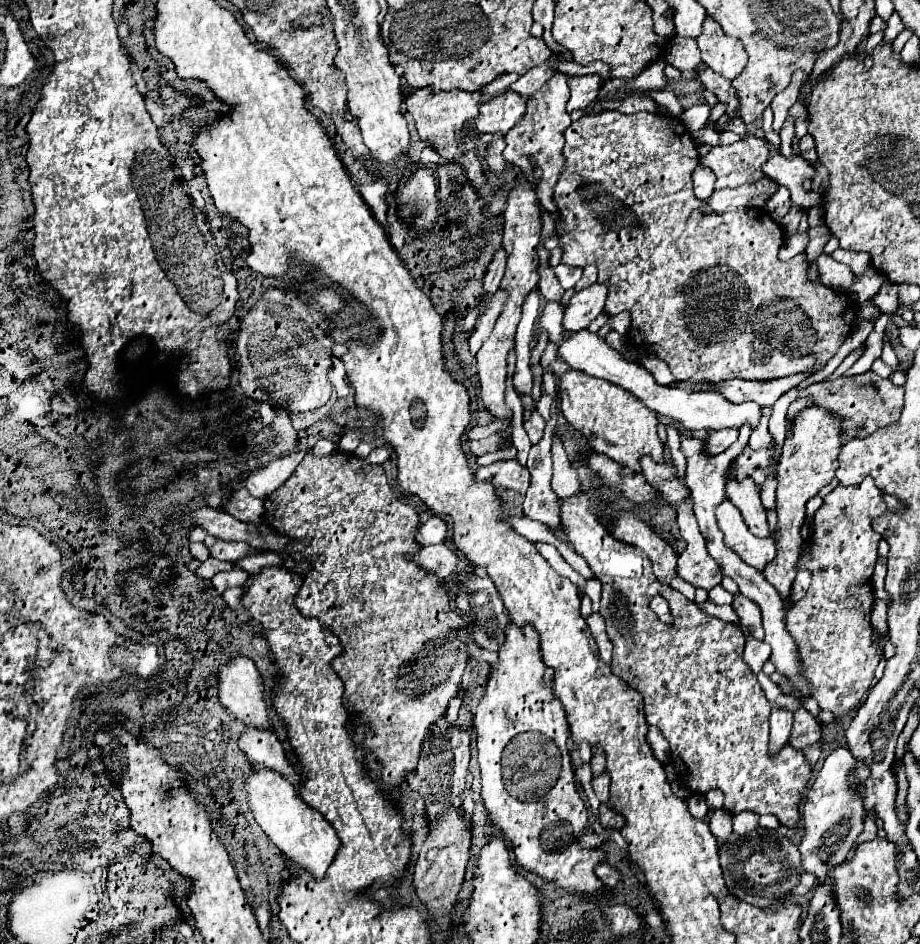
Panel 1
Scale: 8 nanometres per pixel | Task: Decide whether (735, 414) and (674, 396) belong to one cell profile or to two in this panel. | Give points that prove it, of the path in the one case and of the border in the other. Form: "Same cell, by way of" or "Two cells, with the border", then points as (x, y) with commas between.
Same cell, by way of (712, 420)

